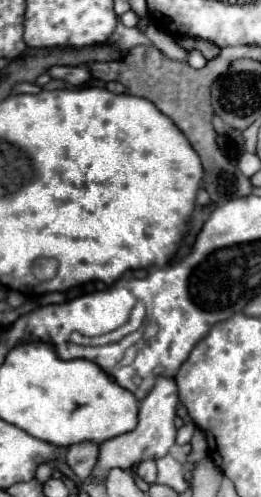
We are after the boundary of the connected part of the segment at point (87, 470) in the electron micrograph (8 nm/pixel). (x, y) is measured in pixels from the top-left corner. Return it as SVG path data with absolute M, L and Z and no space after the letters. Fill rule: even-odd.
M81 441L81 443L69 447L65 461L73 469L73 473L85 481L93 475L93 469L97 465L97 457L99 457L99 443Z

